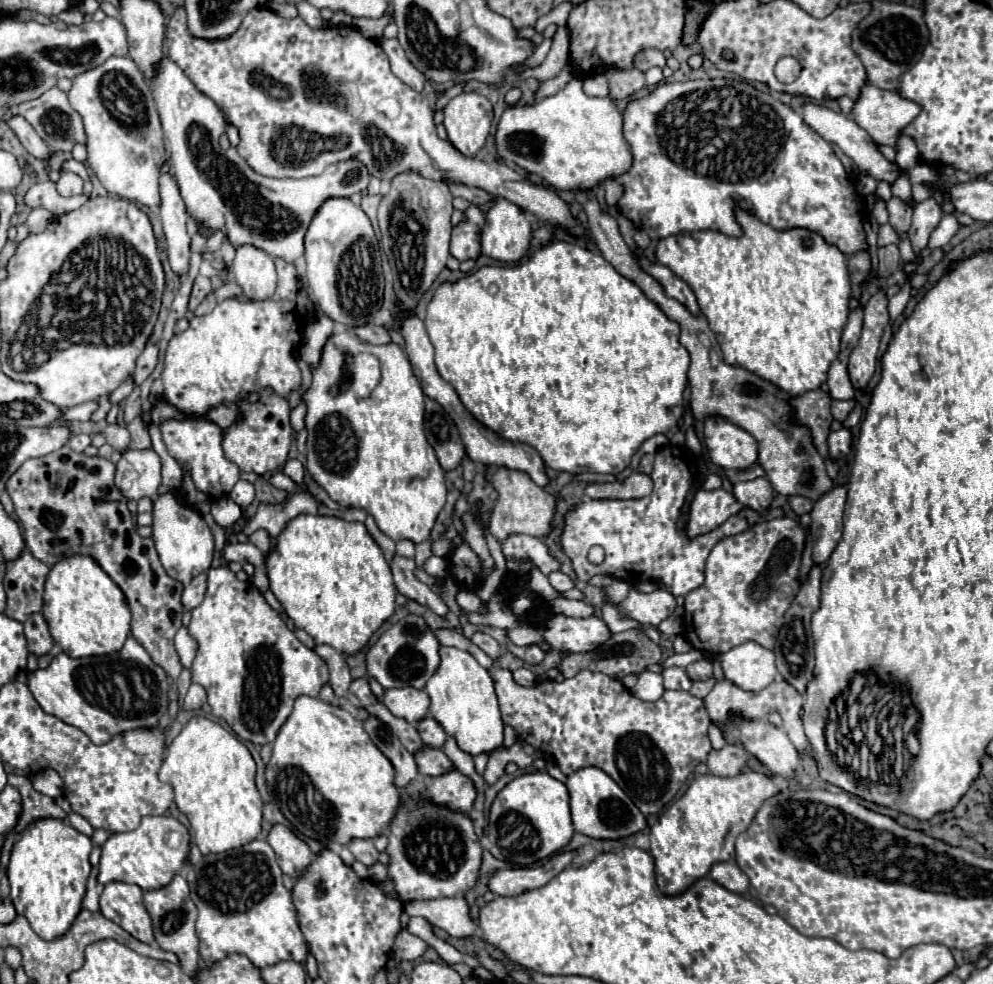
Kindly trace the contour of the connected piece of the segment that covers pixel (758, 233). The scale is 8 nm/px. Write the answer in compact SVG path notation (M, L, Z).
M735 207L735 219L743 229L741 237L729 237L713 230L671 235L657 243L655 259L693 289L727 363L745 367L789 395L819 389L827 379L831 361L839 353L841 331L849 315L851 281L847 275L847 259L815 231L799 227L779 231L763 225L753 213L741 207Z

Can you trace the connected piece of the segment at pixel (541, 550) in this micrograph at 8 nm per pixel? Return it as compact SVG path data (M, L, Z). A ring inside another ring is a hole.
M511 535L501 543L505 557L517 557L517 559L531 559L535 567L539 567L543 573L557 571L559 563L549 555L545 543L539 537L531 535Z

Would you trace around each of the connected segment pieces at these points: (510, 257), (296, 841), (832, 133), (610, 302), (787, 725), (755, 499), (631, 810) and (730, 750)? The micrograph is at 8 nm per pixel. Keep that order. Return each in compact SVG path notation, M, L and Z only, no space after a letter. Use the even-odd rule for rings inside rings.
M497 199L481 229L481 251L497 261L519 261L531 241L531 223L523 209L507 199Z
M277 823L269 831L267 841L275 851L277 863L283 869L283 873L291 875L293 879L297 879L307 869L307 865L311 863L311 857L313 857L311 849L289 827Z
M805 103L801 109L803 109L803 121L805 121L815 133L819 133L823 139L827 139L829 143L835 143L845 155L849 155L849 157L857 163L857 167L859 167L859 171L861 171L863 175L871 175L871 177L883 179L883 181L887 181L887 183L893 183L893 181L897 179L899 167L893 165L893 163L889 163L889 161L877 151L877 143L875 143L875 141L867 135L867 131L863 131L851 117L847 117L847 115L843 115L843 113L835 113L833 109L825 107L825 105L817 105L817 103Z
M551 241L549 245L541 247L539 251L531 253L529 259L523 259L523 263L515 265L485 265L479 271L471 273L465 279L459 279L455 283L445 281L441 283L433 299L427 305L427 317L425 327L429 333L429 339L435 347L435 365L439 375L451 383L465 405L465 409L485 427L495 431L499 437L509 441L519 441L535 447L545 461L547 467L555 471L567 471L567 473L613 473L617 475L623 471L631 457L639 451L643 441L657 433L667 433L677 425L677 421L683 415L685 399L683 391L687 385L687 369L689 369L689 353L679 343L679 323L669 319L651 299L645 297L645 293L629 279L619 275L611 263L603 259L601 253L589 251L581 243L571 241Z
M721 679L715 683L715 687L711 689L711 693L705 697L705 707L707 707L707 713L711 717L711 721L715 725L727 725L727 723L721 723L725 717L727 717L727 709L733 709L733 711L739 711L741 715L745 715L747 719L763 719L767 717L771 711L779 711L781 719L783 719L783 729L787 733L787 737L791 739L791 743L797 747L797 751L807 751L809 749L809 741L803 733L803 723L801 723L801 717L799 717L799 711L801 711L801 703L803 703L803 695L799 695L799 691L795 691L795 687L791 687L785 679L775 679L769 687L765 687L763 691L743 691L739 689L735 683L731 683L729 679Z
M757 477L753 481L733 485L733 495L741 505L751 507L753 511L763 511L773 501L773 487L767 477Z
M583 767L567 777L567 789L571 797L571 817L577 833L595 839L621 839L643 831L647 827L643 813L627 797L627 793L599 767Z
M725 745L723 749L711 749L707 755L707 767L713 775L733 777L737 775L747 761L749 753L737 745Z

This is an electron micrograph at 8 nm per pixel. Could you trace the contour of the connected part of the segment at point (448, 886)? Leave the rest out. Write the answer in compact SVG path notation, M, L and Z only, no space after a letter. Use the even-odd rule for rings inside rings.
M403 797L389 825L389 845L385 853L389 855L389 865L387 865L389 879L393 881L395 893L403 903L463 895L475 885L481 867L481 845L473 831L473 821L469 819L469 815L431 803L429 799L423 797L419 797L417 801L411 801L411 797Z

